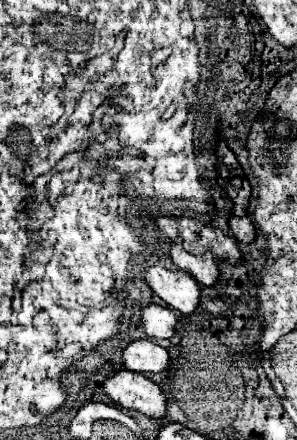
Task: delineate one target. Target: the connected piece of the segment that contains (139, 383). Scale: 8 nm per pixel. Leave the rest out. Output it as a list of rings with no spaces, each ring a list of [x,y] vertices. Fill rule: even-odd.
[[[120,370],[106,378],[104,392],[126,410],[136,410],[154,420],[168,418],[168,398],[164,396],[162,388],[144,374]]]

